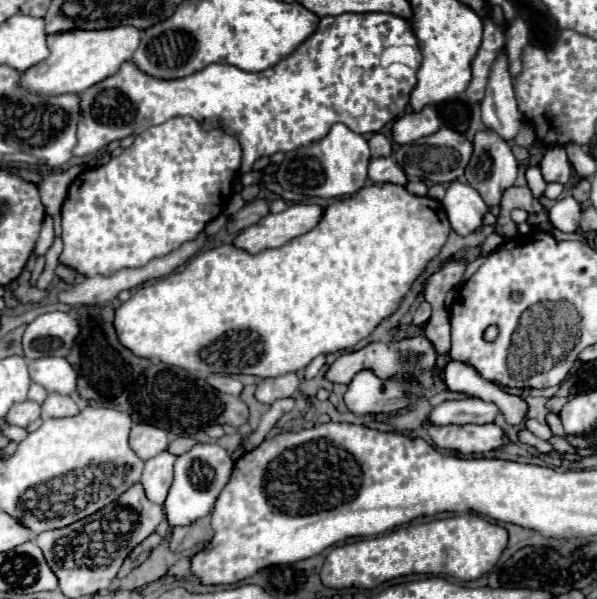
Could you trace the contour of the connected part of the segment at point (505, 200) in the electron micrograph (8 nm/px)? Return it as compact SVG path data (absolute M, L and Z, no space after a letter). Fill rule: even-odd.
M510 187L510 189L506 189L504 195L502 195L502 207L500 207L496 233L500 233L500 235L502 235L502 231L508 233L506 227L508 227L508 217L512 213L512 209L524 209L528 213L542 213L542 203L526 187Z

